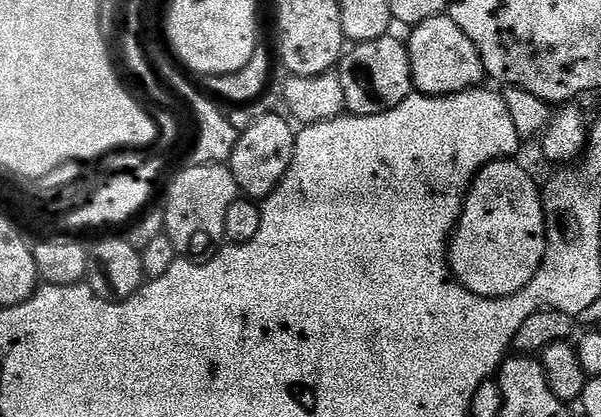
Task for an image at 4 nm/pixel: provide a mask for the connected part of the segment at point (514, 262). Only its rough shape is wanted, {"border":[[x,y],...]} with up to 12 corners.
{"border":[[517,161],[475,175],[449,241],[481,298],[529,286],[548,248]]}

